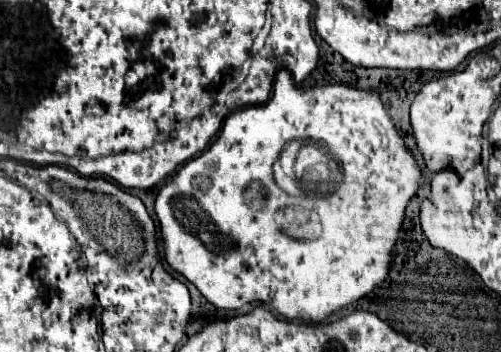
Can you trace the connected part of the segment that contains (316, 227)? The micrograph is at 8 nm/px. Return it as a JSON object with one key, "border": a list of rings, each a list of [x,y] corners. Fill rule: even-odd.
{"border":[[[278,70],[274,78],[272,96],[262,106],[246,106],[242,110],[232,112],[222,126],[220,136],[214,140],[214,144],[204,150],[200,156],[190,158],[184,166],[176,170],[176,174],[158,190],[154,210],[160,224],[162,244],[164,252],[162,258],[168,262],[172,270],[176,270],[180,276],[184,276],[190,284],[194,284],[200,294],[214,304],[220,310],[240,310],[244,304],[262,302],[272,306],[282,318],[290,322],[306,322],[306,324],[320,324],[334,312],[346,308],[348,304],[368,296],[380,282],[386,280],[386,274],[392,266],[392,252],[398,242],[398,234],[404,222],[406,206],[416,196],[416,192],[422,186],[422,170],[416,164],[414,154],[408,150],[404,138],[394,128],[390,114],[384,110],[382,100],[372,94],[364,92],[346,84],[328,84],[328,86],[316,86],[316,88],[300,88],[288,70]],[[315,205],[315,221],[306,216],[306,211],[296,209],[296,206]]]}

